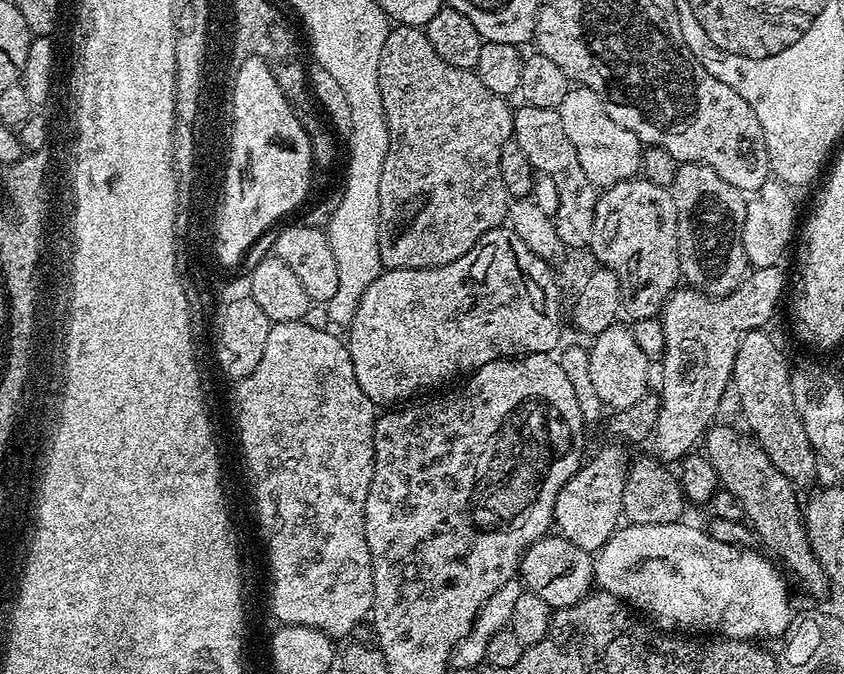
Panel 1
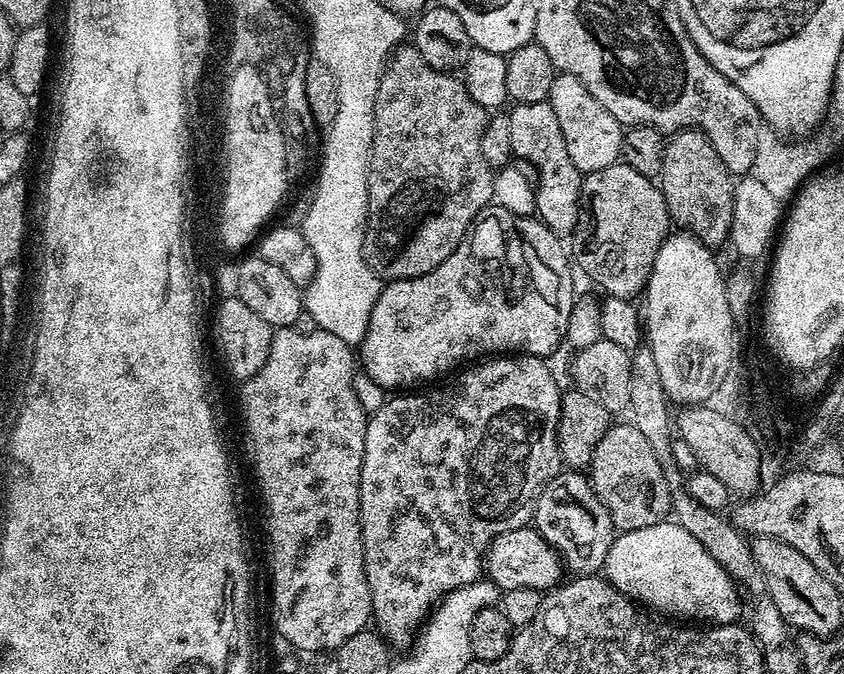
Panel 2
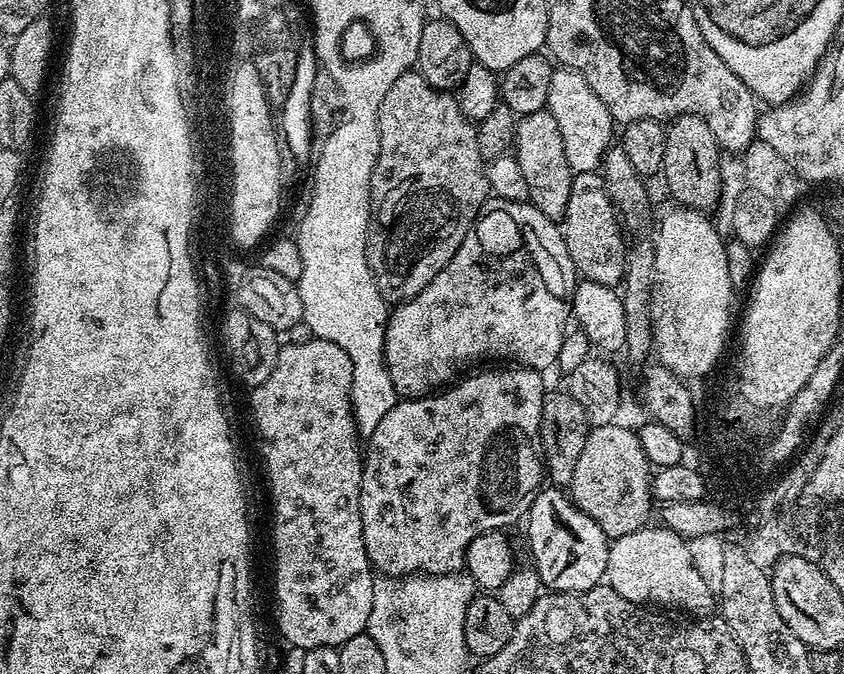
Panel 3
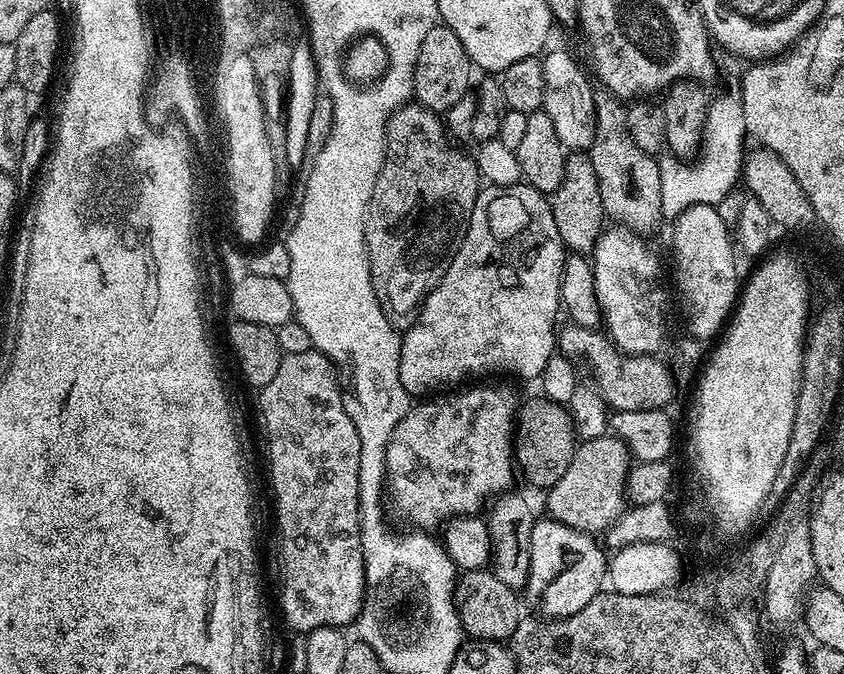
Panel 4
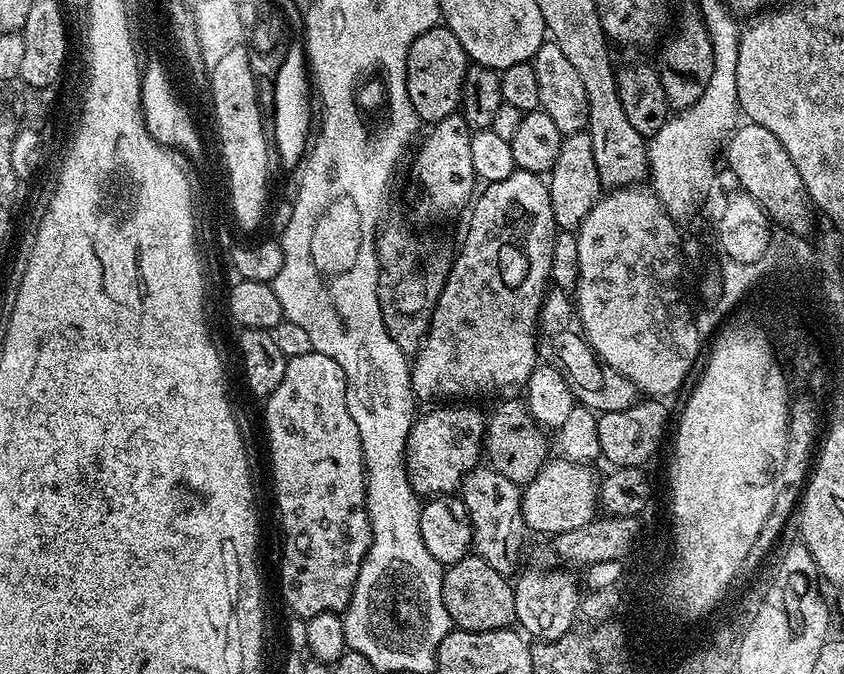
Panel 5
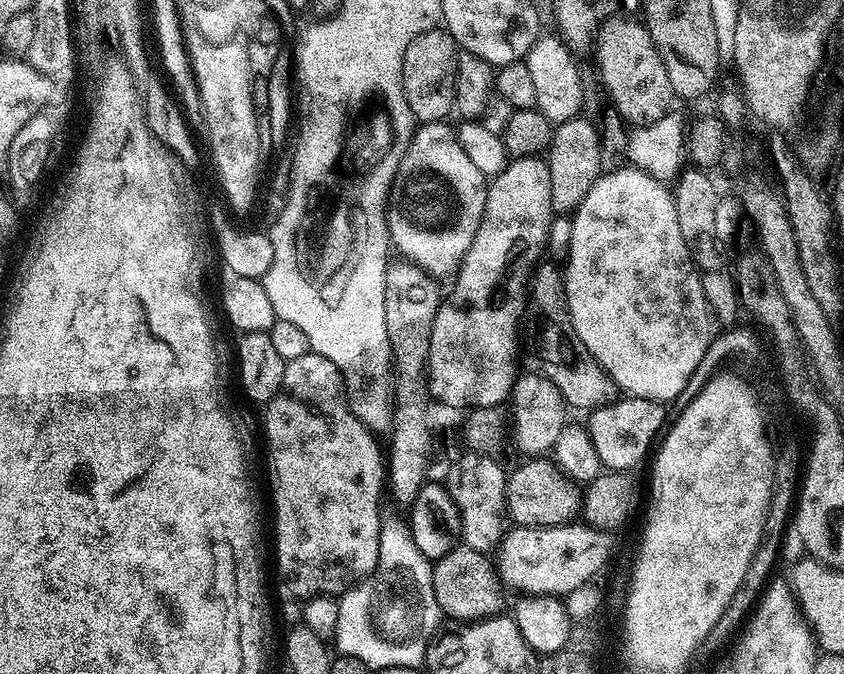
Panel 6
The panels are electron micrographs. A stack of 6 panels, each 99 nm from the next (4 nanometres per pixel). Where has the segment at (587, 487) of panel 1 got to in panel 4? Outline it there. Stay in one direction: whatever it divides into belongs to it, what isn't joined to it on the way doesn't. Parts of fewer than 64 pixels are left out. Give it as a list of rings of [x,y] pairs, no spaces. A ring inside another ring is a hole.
[[[551,518],[543,519],[533,523],[530,534],[530,578],[526,595],[541,617],[576,614],[602,591],[603,584],[600,583],[605,583],[609,565],[605,549],[595,535],[580,532]]]

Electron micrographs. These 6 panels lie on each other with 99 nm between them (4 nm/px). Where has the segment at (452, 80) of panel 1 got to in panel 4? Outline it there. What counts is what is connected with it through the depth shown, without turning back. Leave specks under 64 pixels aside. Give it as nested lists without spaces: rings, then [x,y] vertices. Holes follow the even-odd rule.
[[[406,103],[388,119],[382,170],[378,174],[378,182],[374,186],[374,194],[364,219],[364,241],[376,300],[397,330],[407,329],[409,317],[419,309],[434,286],[438,286],[440,279],[448,272],[450,262],[466,234],[474,202],[482,187],[475,159],[469,153],[467,156],[459,152],[451,142],[445,121],[421,104]]]

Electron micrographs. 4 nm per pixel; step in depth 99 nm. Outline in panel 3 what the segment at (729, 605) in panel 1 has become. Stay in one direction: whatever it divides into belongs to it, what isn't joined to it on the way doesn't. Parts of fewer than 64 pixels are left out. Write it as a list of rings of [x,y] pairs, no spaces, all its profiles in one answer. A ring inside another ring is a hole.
[[[645,526],[639,528],[634,534],[626,534],[622,538],[611,541],[608,550],[608,570],[606,573],[606,582],[622,598],[626,598],[635,604],[645,606],[660,606],[656,604],[665,604],[668,608],[685,608],[685,613],[700,614],[703,608],[713,607],[714,592],[705,582],[702,574],[695,566],[688,549],[689,541],[679,536],[677,532],[671,532],[663,526]]]

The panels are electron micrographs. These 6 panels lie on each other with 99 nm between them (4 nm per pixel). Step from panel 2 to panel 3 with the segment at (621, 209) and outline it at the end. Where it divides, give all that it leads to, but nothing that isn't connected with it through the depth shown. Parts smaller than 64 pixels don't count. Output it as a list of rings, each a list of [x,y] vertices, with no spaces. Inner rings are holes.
[[[599,171],[583,173],[582,178],[573,179],[572,195],[575,203],[564,213],[562,231],[566,250],[574,262],[577,273],[583,279],[599,284],[616,286],[624,279],[626,271],[626,247],[624,236],[620,233],[620,224],[616,221],[618,209],[608,195],[604,177]],[[596,196],[596,200],[594,199]]]

